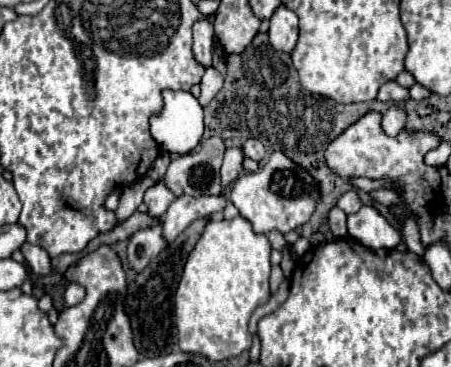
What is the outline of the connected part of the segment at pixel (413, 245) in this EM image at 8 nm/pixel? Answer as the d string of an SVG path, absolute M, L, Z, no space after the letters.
M408 216L406 222L400 224L400 228L404 228L404 226L406 226L406 232L402 232L402 236L404 236L404 242L406 242L408 250L418 254L418 256L422 256L426 248L420 244L420 236L416 232L416 220L412 220L412 216Z

